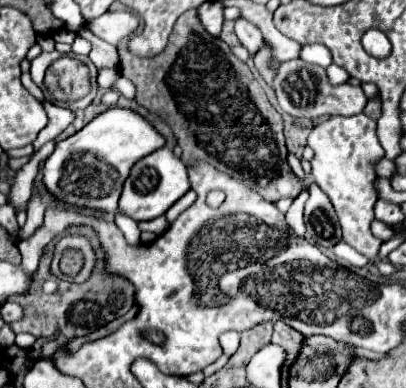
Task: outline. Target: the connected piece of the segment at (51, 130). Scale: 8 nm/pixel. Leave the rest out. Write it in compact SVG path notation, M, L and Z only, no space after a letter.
M45 102L45 110L47 110L47 114L49 114L49 124L45 126L45 130L41 130L41 134L38 134L33 143L35 152L46 142L57 138L57 136L75 120L75 112L71 112L71 110L67 110L67 108L59 108L59 106L51 104L51 102Z

